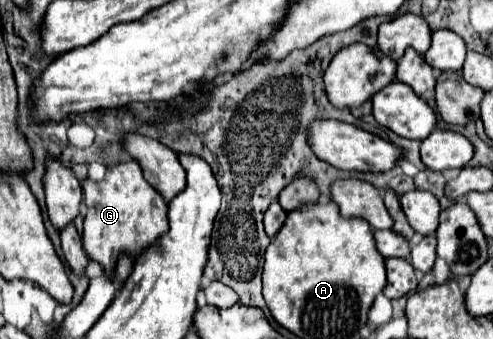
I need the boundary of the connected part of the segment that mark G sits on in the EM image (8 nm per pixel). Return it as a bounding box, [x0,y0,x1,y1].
[81,161,167,273]

